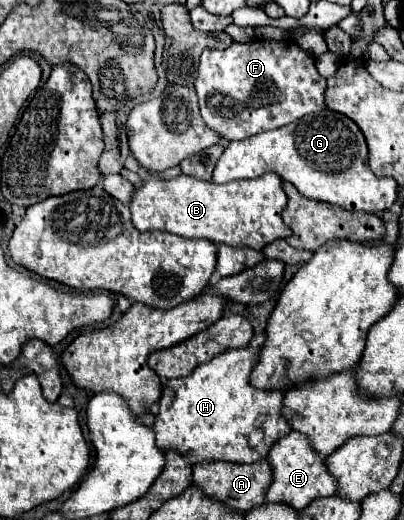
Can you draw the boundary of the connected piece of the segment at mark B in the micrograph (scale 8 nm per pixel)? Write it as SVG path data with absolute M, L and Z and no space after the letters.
M147 172L141 186L135 188L129 204L133 226L139 232L167 230L185 238L207 238L215 244L249 246L253 250L261 250L265 244L289 236L289 226L281 218L285 206L287 194L275 172L227 184L215 184L213 180L201 180L187 174L163 180Z

